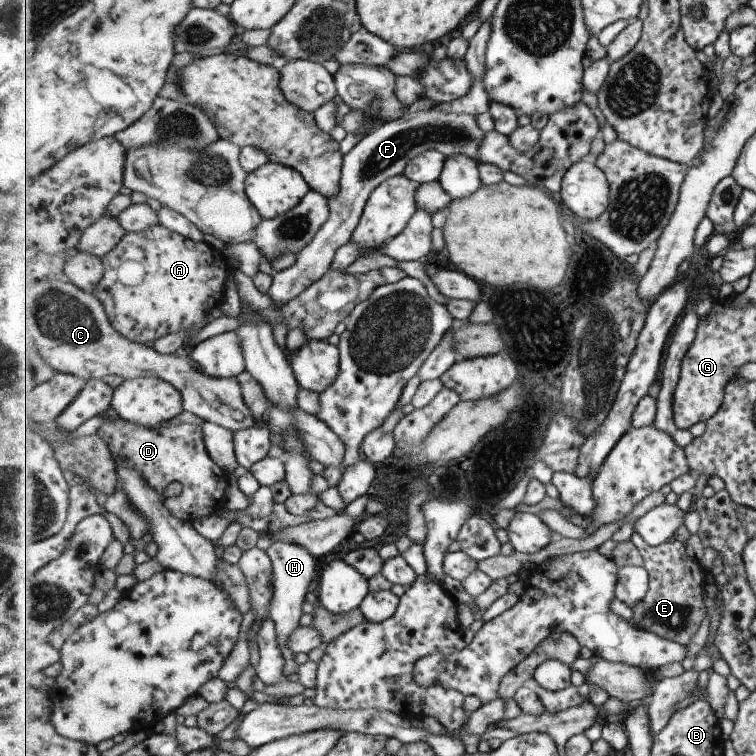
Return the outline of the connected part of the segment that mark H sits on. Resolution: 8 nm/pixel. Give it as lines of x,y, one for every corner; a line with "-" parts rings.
281,542
273,543
267,550
274,566
273,594
269,603
270,617
276,624
278,645
284,659
284,676
297,674
301,666
296,659
297,653
290,647
292,634
300,627
305,596
311,589
311,584
317,574
317,557
302,544

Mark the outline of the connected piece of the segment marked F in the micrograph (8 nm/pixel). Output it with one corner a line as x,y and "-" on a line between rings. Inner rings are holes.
430,108
427,111
406,114
365,135
359,144
344,156
341,191
330,198
330,217
327,222
315,238
298,252
297,262
291,268
273,274
274,283
269,292
270,311
297,298
306,288
321,280
331,270
337,250
352,240
367,201
380,184
403,175
409,161
422,152
433,149
442,152
446,157
465,153
481,164
478,154
480,142
485,135
486,132
483,132
477,124
476,116
467,113
449,113
443,108

